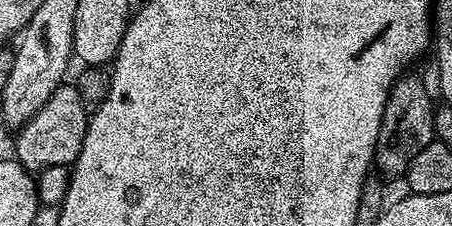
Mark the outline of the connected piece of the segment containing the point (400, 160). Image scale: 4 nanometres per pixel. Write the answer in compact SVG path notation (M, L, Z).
M405 73L397 79L386 97L386 109L382 113L382 121L378 129L376 142L375 170L380 170L381 176L400 175L407 172L410 161L426 149L436 138L434 133L434 117L436 107L432 103L433 96L426 89L423 78L419 74Z

